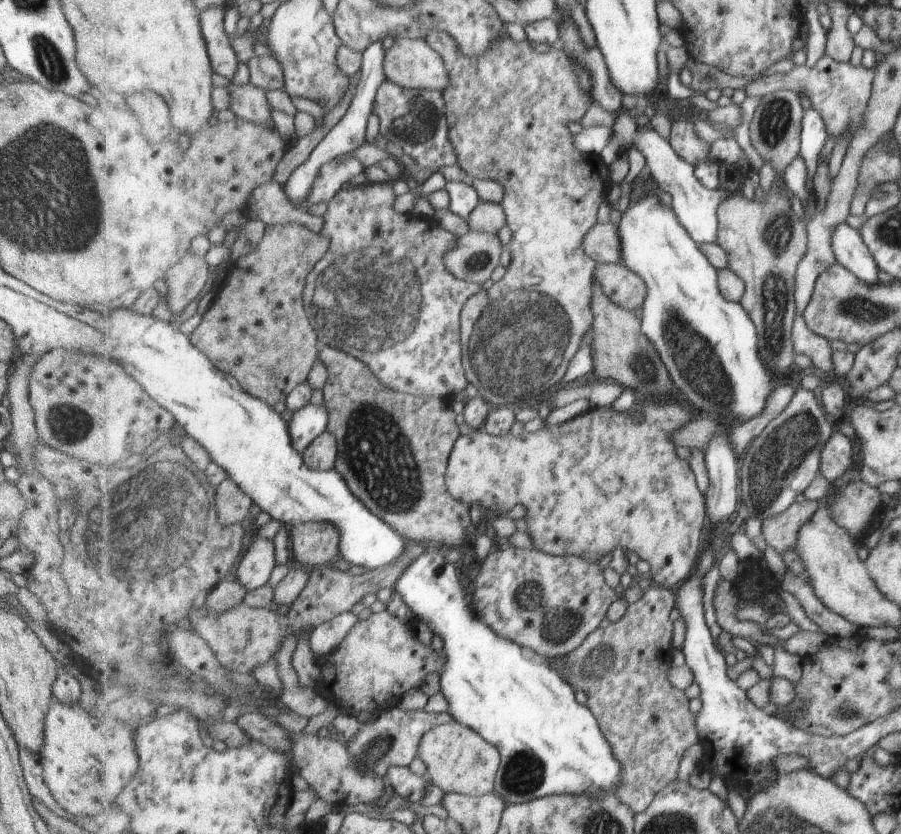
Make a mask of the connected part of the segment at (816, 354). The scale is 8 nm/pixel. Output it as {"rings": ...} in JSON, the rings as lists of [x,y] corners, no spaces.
{"rings":[[[793,316],[793,326],[791,326],[791,346],[795,354],[805,354],[811,360],[811,364],[818,374],[833,372],[831,364],[831,354],[829,340],[810,332],[802,316]]]}

